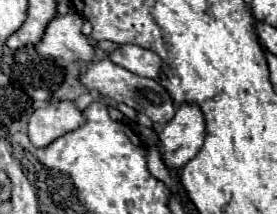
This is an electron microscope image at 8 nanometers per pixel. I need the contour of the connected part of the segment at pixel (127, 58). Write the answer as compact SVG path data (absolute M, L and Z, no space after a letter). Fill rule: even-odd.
M124 44L112 50L110 60L132 73L152 79L157 79L162 67L162 60L154 52L132 44Z

